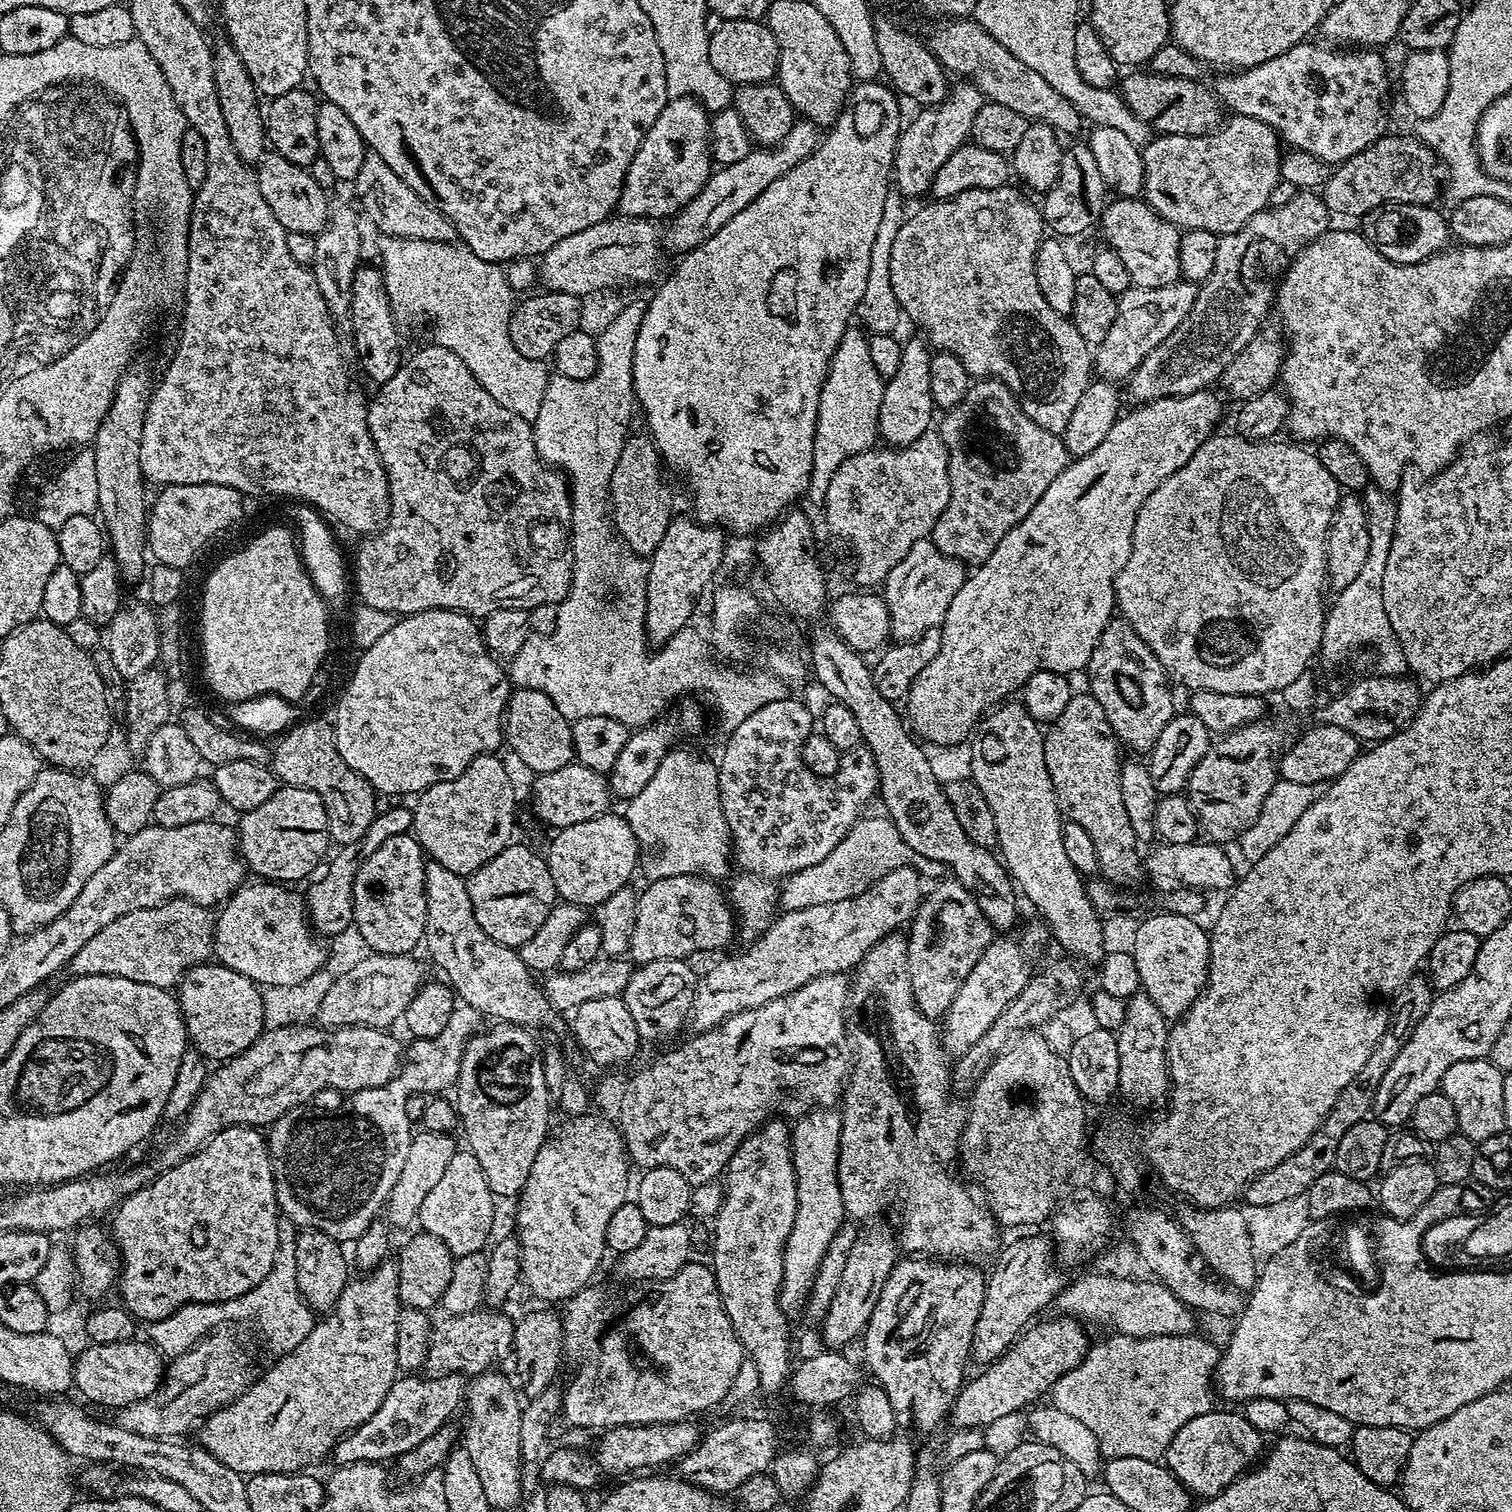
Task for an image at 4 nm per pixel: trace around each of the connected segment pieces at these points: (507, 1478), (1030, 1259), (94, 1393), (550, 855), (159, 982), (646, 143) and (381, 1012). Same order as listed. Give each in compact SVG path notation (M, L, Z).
M500 1370L486 1371L475 1377L466 1388L466 1412L468 1408L468 1428L462 1432L462 1450L470 1454L470 1462L482 1482L486 1502L494 1510L512 1508L520 1500L520 1413L522 1400L512 1384Z
M1024 1236L1021 1240L1014 1241L1009 1248L1007 1245L995 1257L991 1265L992 1276L990 1272L986 1280L984 1305L980 1307L972 1335L971 1359L975 1363L977 1360L980 1366L991 1364L1006 1352L1017 1336L1033 1323L1034 1318L1041 1315L1039 1312L1047 1304L1049 1307L1064 1289L1066 1277L1059 1272L1061 1269L1058 1267L1053 1241L1045 1236Z
M133 1338L126 1342L109 1344L88 1344L81 1356L75 1357L72 1365L72 1382L75 1391L80 1391L92 1404L101 1404L104 1408L119 1410L134 1402L154 1395L161 1387L166 1371L161 1353L151 1343L139 1344Z
M609 810L603 816L590 818L590 822L577 822L574 826L566 826L555 833L556 836L548 844L546 859L550 878L554 878L556 895L563 903L577 904L585 910L596 910L600 904L606 902L608 898L619 888L627 885L632 879L632 871L637 871L638 860L636 855L642 852L642 848L637 843L634 831L627 824L623 815L614 814Z
M168 900L165 904L150 906L142 910L134 910L130 914L122 914L122 918L114 918L110 926L102 926L86 946L74 954L68 963L67 971L77 976L117 976L130 978L130 982L138 982L146 986L175 989L184 973L194 965L203 964L214 952L214 912L211 907L195 904L189 900Z
M695 96L669 99L654 126L634 154L626 172L618 205L625 217L641 216L660 222L663 216L675 217L706 186L714 171L710 155L710 113Z
M372 954L364 962L355 966L354 970L349 970L342 974L334 982L330 990L326 991L325 998L317 1011L315 1019L326 1028L357 1028L366 1026L367 1028L391 1029L392 1023L399 1021L404 1015L404 1011L410 1006L410 1002L416 996L416 991L425 983L426 977L420 969L420 964L415 960L415 955L407 956L381 956Z

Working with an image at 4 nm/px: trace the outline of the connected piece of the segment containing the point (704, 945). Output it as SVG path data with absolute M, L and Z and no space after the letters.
M695 876L662 878L651 881L645 892L641 891L637 898L634 932L630 937L627 955L637 965L657 962L659 959L676 959L687 961L695 952L716 952L724 948L734 936L734 913L726 899L725 893L720 892L718 885L711 879L700 879Z

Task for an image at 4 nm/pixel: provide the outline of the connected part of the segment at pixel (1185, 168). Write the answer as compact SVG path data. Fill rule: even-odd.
M1236 116L1205 136L1162 136L1143 145L1143 199L1161 220L1181 230L1204 230L1216 237L1234 234L1254 214L1269 207L1273 190L1282 183L1280 162L1282 141L1275 130L1245 116Z

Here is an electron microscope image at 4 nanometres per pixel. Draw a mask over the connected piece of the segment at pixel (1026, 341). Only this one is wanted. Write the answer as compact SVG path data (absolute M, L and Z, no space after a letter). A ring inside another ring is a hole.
M1012 186L1002 188L971 188L957 196L951 196L945 200L933 199L932 204L920 208L916 213L909 215L904 225L894 237L894 246L890 246L890 286L894 286L894 298L898 298L901 313L908 316L921 328L923 339L936 352L949 352L966 366L969 377L972 378L995 378L1005 384L1016 396L1020 403L1020 409L1042 430L1062 434L1066 430L1066 422L1070 422L1070 414L1074 414L1074 406L1082 399L1082 390L1093 379L1093 349L1078 334L1071 319L1060 316L1050 307L1050 302L1042 298L1042 290L1038 290L1038 278L1034 275L1034 258L1038 254L1038 246L1046 236L1046 225L1041 209L1036 208L1020 192L1015 192Z

